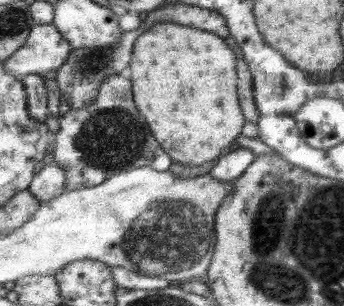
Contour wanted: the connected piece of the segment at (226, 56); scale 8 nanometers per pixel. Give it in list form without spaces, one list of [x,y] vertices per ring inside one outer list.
[[[155,23],[153,31],[143,31],[141,39],[137,39],[137,55],[133,55],[129,63],[131,79],[133,79],[133,95],[137,95],[136,107],[141,107],[141,115],[149,119],[149,127],[153,127],[153,135],[173,161],[185,165],[203,165],[217,161],[223,151],[241,135],[243,113],[237,101],[237,75],[235,75],[235,53],[231,46],[227,47],[221,36],[195,29],[183,27],[179,23]]]

